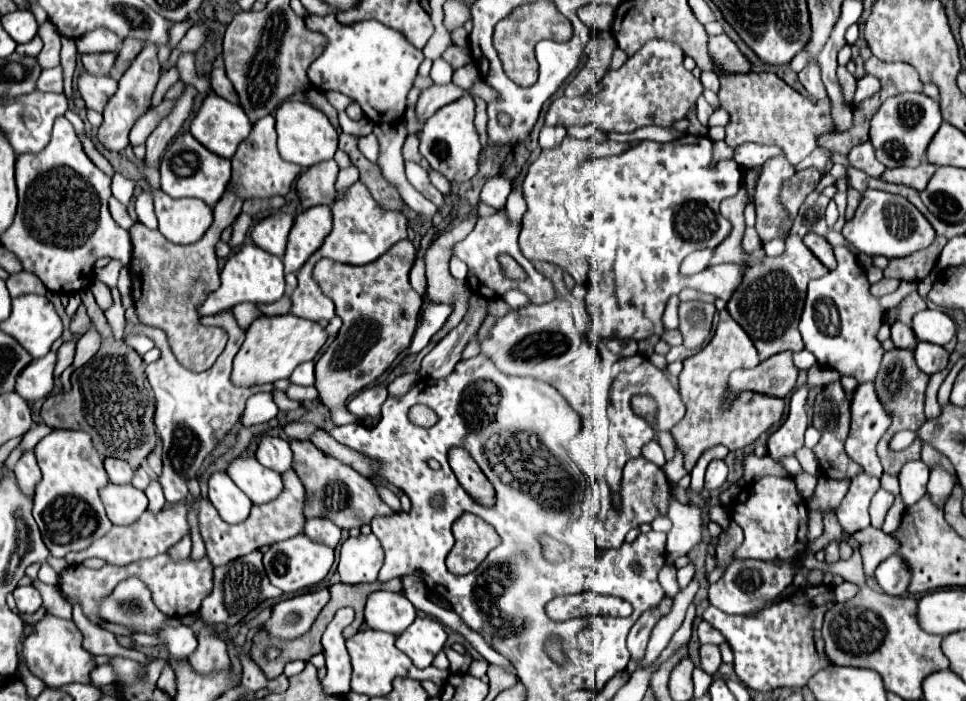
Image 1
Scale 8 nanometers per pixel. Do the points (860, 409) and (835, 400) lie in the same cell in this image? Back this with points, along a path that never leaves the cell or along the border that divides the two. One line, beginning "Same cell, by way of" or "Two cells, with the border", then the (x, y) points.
Two cells, with the border (850, 397), (850, 432), (844, 447), (847, 456), (849, 456), (849, 458), (853, 460), (853, 462), (860, 464), (863, 467), (864, 471)

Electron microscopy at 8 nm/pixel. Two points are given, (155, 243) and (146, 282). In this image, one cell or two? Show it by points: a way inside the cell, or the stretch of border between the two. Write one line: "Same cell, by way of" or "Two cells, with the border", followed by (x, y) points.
Same cell, by way of (155, 263)

